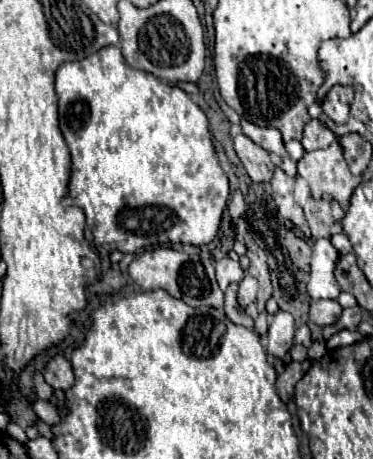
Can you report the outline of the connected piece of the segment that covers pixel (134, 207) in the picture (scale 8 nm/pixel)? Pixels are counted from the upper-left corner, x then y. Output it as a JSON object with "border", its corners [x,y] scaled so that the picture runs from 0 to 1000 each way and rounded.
{"border":[[[273,102],[263,115],[220,129],[220,133],[188,133],[166,137],[150,155],[150,207],[155,207],[155,242],[161,242],[161,281],[166,294],[188,320],[193,338],[193,381],[188,381],[188,425],[177,429],[177,442],[209,447],[231,464],[231,490],[241,495],[249,512],[249,532],[268,556],[295,556],[300,547],[327,551],[365,551],[370,542],[402,538],[402,534],[456,534],[456,529],[509,529],[509,534],[552,534],[574,521],[590,495],[595,460],[611,438],[611,386],[590,368],[579,329],[566,307],[558,277],[558,259],[547,242],[515,224],[515,216],[466,185],[440,185],[424,168],[391,155],[354,150],[338,142],[327,115],[316,102]]]}

